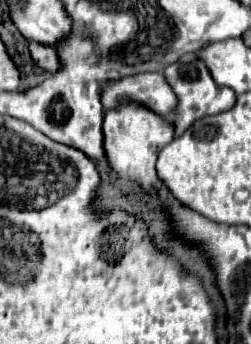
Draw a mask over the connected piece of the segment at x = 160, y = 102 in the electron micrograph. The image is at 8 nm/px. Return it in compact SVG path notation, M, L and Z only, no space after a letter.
M137 73L123 77L113 85L109 83L101 97L105 109L115 107L119 101L127 101L127 99L139 101L165 117L169 117L169 113L177 109L177 95L173 93L163 73Z

